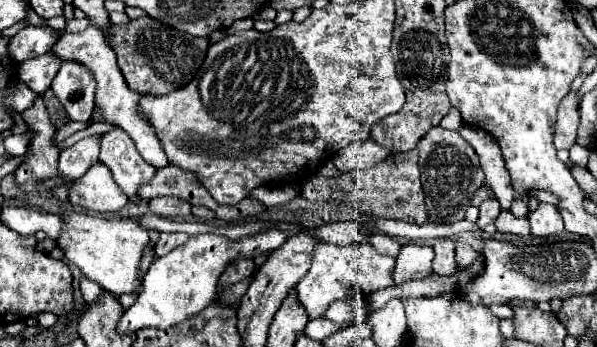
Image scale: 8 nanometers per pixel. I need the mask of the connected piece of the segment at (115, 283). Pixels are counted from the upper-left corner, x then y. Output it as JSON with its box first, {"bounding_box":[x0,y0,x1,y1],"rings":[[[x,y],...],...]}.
{"bounding_box":[57,212,149,296],"rings":[[[65,212],[63,220],[65,228],[57,238],[57,244],[65,250],[65,258],[77,264],[89,280],[115,296],[137,294],[143,290],[141,258],[149,244],[149,232],[145,228],[137,226],[129,218],[103,220],[85,212]]]}

